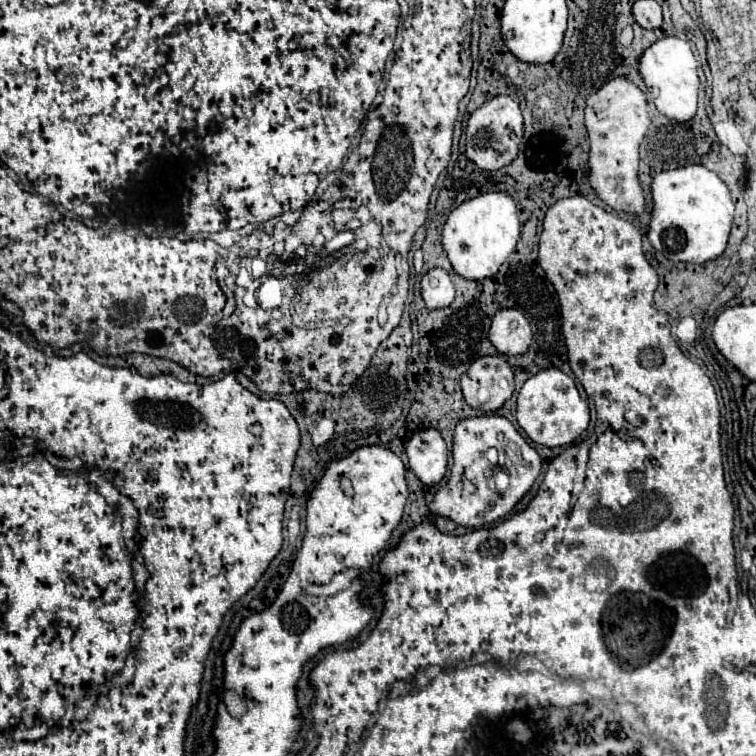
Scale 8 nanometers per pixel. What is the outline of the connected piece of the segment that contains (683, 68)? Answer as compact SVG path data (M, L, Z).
M665 36L657 40L653 46L649 46L643 52L639 60L639 72L661 114L677 122L687 122L695 116L697 94L699 94L699 76L697 76L697 60L687 40L681 40L677 36Z

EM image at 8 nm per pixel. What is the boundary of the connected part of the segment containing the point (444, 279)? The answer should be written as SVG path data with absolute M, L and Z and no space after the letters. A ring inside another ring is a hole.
M433 268L421 278L421 296L427 308L447 308L453 298L453 282L443 268Z

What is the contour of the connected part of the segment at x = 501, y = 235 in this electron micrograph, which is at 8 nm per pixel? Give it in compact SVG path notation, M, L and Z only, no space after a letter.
M487 192L473 200L463 202L451 210L443 226L443 250L449 256L449 262L455 274L465 280L485 280L495 276L507 256L515 250L517 244L517 208L509 194L505 192Z

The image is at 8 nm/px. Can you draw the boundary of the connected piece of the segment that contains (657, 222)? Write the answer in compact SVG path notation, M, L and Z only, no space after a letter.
M701 164L659 172L653 180L653 202L649 242L667 260L705 264L723 254L735 206L731 202L729 188L715 172Z

